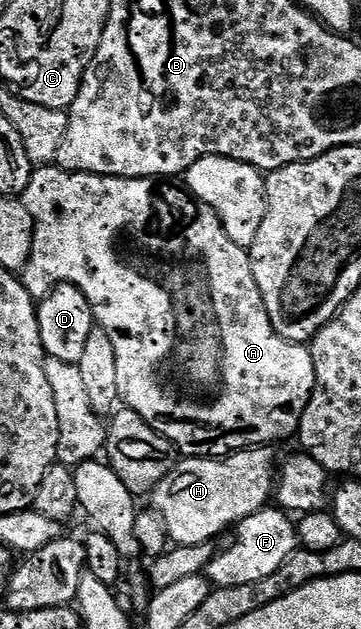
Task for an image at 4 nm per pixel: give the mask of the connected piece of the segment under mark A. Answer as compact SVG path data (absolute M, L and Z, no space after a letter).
M54 163L36 168L34 172L32 172L29 187L21 195L22 203L29 211L29 215L33 215L33 223L35 224L33 251L29 255L27 266L21 271L23 286L27 288L29 295L36 299L46 297L55 286L65 283L76 285L76 287L84 293L85 299L88 300L89 307L92 308L94 324L107 332L109 335L109 343L113 343L113 355L117 355L117 391L119 392L120 402L122 402L126 408L132 409L137 415L141 415L141 419L145 419L145 423L149 423L149 427L153 427L153 431L157 431L162 437L169 439L169 443L173 443L176 450L178 450L184 458L209 457L218 459L220 457L230 457L232 453L241 453L244 449L271 447L274 446L274 441L283 441L286 437L294 438L299 432L301 415L305 415L305 407L313 395L313 387L315 386L315 368L313 367L310 348L308 348L306 344L297 341L286 341L281 335L277 335L277 331L273 331L273 327L269 323L269 315L263 306L261 291L257 287L257 279L253 279L250 252L241 247L237 247L237 243L233 243L233 239L229 239L229 235L225 235L225 227L221 223L221 219L213 211L213 207L209 207L203 201L198 201L198 199L191 194L190 189L184 187L182 184L179 184L180 186L175 184L179 183L172 183L170 180L156 179L154 177L101 177L97 173L71 173L68 169L61 169Z

